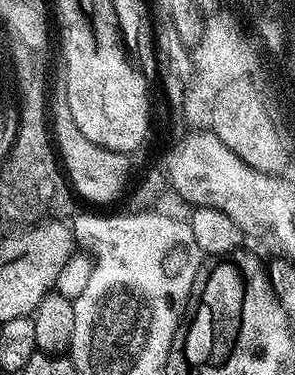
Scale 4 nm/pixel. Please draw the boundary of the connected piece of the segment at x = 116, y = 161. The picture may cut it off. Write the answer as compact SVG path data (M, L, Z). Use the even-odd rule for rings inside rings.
M62 87L52 93L52 140L68 184L81 200L83 197L94 205L110 205L127 192L126 180L130 177L131 158L125 153L117 153L92 143L92 139L88 139L88 135L76 127L76 119L72 119L72 107L68 107L68 95Z

